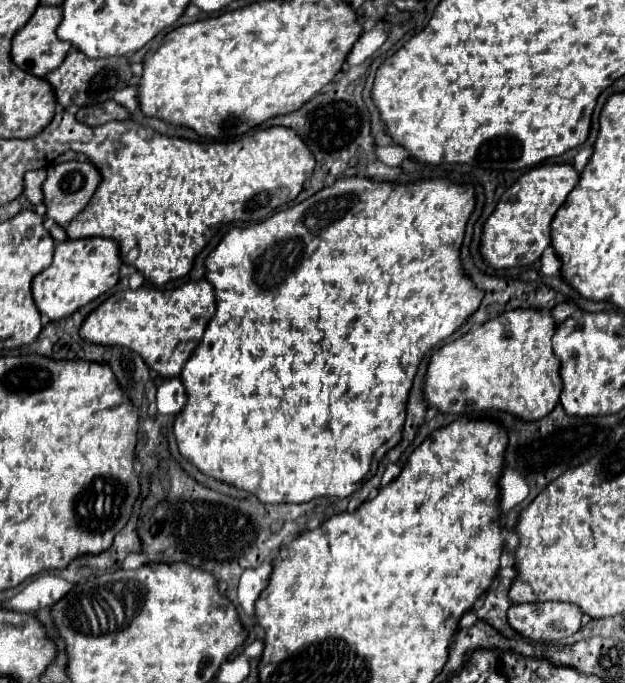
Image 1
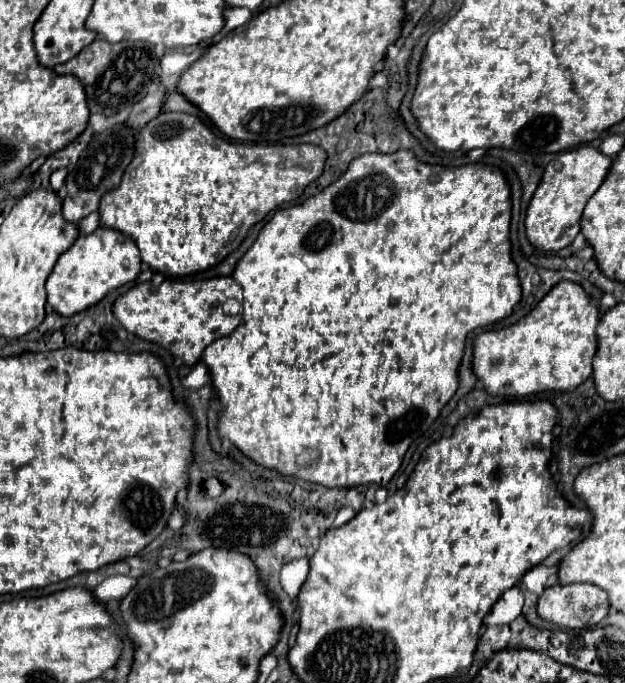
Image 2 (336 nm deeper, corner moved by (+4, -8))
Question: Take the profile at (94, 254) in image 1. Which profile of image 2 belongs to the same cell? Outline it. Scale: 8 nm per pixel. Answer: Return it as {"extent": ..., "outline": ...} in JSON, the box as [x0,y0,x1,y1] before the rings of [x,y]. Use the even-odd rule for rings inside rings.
{"extent":[45,228,141,316],"outline":[[[97,228],[89,236],[79,236],[73,242],[73,246],[59,256],[45,284],[47,304],[59,316],[73,316],[81,310],[91,308],[93,304],[103,300],[109,292],[121,288],[123,284],[133,282],[139,276],[139,270],[141,258],[135,242],[117,230]]]}

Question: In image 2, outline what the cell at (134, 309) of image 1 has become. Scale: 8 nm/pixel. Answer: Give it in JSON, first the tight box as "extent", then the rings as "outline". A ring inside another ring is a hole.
{"extent":[113,276,243,366],"outline":[[[215,276],[209,280],[163,280],[159,286],[153,286],[153,282],[143,282],[121,294],[113,304],[113,316],[121,322],[121,326],[143,338],[149,340],[161,348],[165,348],[173,358],[181,358],[185,366],[195,366],[203,354],[203,350],[217,338],[229,336],[241,322],[241,314],[225,314],[223,304],[227,300],[243,302],[243,292],[237,282],[231,280],[231,276]]]}

